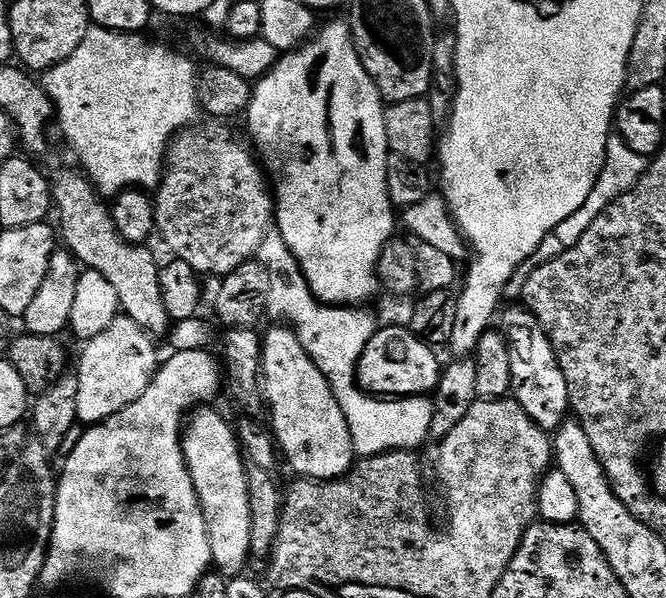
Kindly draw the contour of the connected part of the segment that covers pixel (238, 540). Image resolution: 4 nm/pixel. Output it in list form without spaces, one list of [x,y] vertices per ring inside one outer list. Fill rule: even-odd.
[[[200,410],[187,421],[186,431],[183,433],[184,461],[188,464],[188,473],[194,482],[196,497],[200,500],[200,509],[208,527],[208,541],[212,551],[212,564],[215,571],[231,578],[239,576],[250,563],[251,550],[251,510],[250,490],[248,489],[248,470],[245,457],[237,433],[212,410]]]

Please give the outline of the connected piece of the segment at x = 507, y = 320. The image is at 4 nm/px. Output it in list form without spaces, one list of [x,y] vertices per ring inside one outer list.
[[[517,306],[513,312],[505,314],[502,331],[510,346],[511,395],[522,406],[522,410],[526,410],[526,414],[538,422],[541,430],[549,434],[555,433],[570,416],[568,383],[560,369],[552,343],[544,333],[544,327],[527,308]]]

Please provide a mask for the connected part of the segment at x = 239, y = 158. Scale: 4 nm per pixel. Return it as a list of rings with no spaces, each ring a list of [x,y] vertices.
[[[212,122],[209,128],[200,127],[201,126],[193,126],[179,133],[176,139],[168,145],[166,153],[166,164],[168,169],[160,187],[155,189],[154,192],[154,199],[156,201],[156,231],[159,239],[164,239],[165,246],[172,251],[171,255],[175,257],[175,259],[186,262],[186,266],[193,268],[201,277],[207,278],[207,276],[216,276],[215,278],[223,278],[230,275],[234,270],[238,270],[238,266],[242,266],[247,260],[253,259],[253,257],[259,253],[264,239],[268,236],[269,232],[273,231],[274,192],[270,187],[269,177],[266,175],[265,169],[258,163],[253,149],[249,147],[247,143],[244,145],[243,142],[228,129],[231,127],[225,126],[220,122]]]

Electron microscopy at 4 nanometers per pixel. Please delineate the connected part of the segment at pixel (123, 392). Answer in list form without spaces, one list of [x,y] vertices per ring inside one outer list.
[[[121,314],[114,322],[110,322],[110,326],[106,326],[106,330],[102,330],[102,334],[98,334],[83,345],[84,353],[80,356],[80,365],[74,368],[78,382],[78,421],[81,425],[103,424],[114,414],[126,410],[126,406],[138,402],[142,394],[146,394],[150,382],[156,377],[158,367],[156,348],[152,344],[155,344],[153,337],[144,332],[142,326],[138,326],[138,322]]]

